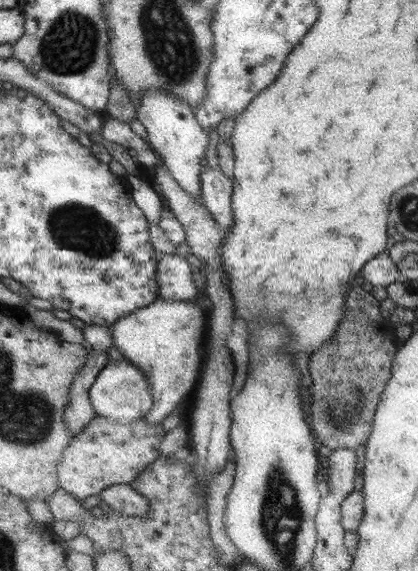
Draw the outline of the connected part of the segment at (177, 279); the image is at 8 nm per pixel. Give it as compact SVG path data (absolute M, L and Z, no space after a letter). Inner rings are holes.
M158 252L158 254L161 256L157 268L159 297L183 301L194 299L194 296L198 294L198 288L192 280L192 271L194 269L191 264L180 254L163 254L162 252Z

